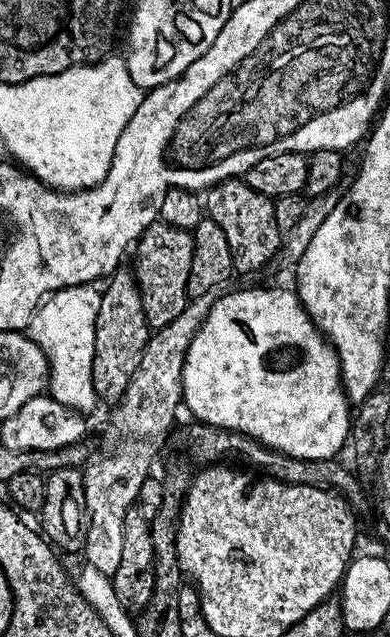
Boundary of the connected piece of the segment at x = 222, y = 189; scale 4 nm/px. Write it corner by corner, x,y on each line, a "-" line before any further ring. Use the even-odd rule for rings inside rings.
244,177
227,178
224,182
216,182
204,191
203,201
205,213
223,232
227,232
227,244
231,244
233,269
238,275
253,274
261,270
272,258
281,253
283,232
276,223
274,199
255,192
245,182

